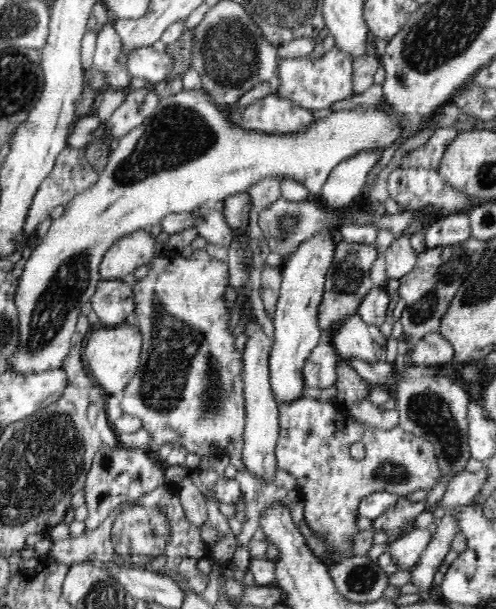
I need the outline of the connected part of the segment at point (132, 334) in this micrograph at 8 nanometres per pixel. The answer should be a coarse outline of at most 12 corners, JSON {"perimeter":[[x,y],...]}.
{"perimeter":[[138,327],[92,330],[87,370],[108,395],[120,395],[139,367]]}

